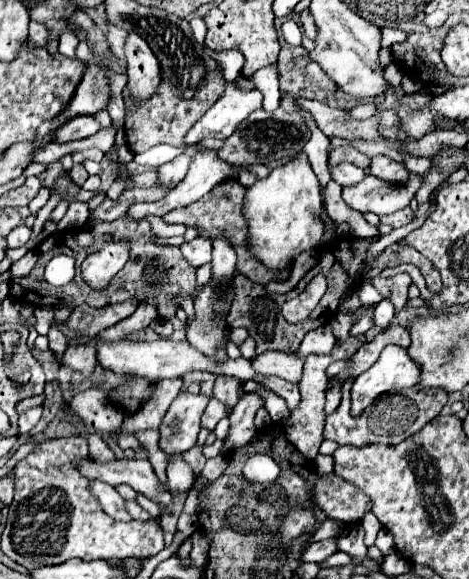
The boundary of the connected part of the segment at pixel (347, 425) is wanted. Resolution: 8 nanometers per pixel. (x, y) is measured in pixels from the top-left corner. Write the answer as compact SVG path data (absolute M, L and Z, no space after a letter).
M342 387L342 403L340 407L330 413L324 421L324 439L332 439L338 445L354 445L354 447L364 447L372 443L386 443L386 445L396 445L404 441L406 437L414 435L424 427L424 423L432 421L440 411L442 405L446 405L446 391L438 387L412 387L408 393L384 393L376 397L368 409L362 411L362 415L354 417L350 413L350 399L344 397L344 387Z

